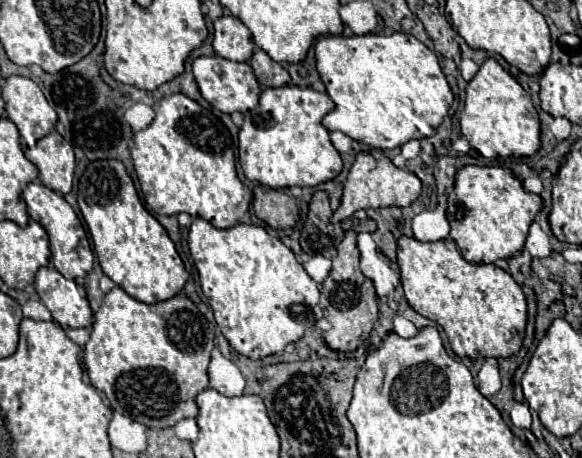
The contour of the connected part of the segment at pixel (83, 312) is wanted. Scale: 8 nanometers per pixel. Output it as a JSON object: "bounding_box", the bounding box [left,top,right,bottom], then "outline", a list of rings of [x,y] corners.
{"bounding_box":[34,266,92,328],"outline":[[[44,266],[36,272],[34,288],[52,312],[54,320],[64,328],[84,328],[92,324],[92,310],[74,280],[64,278],[58,270]]]}

